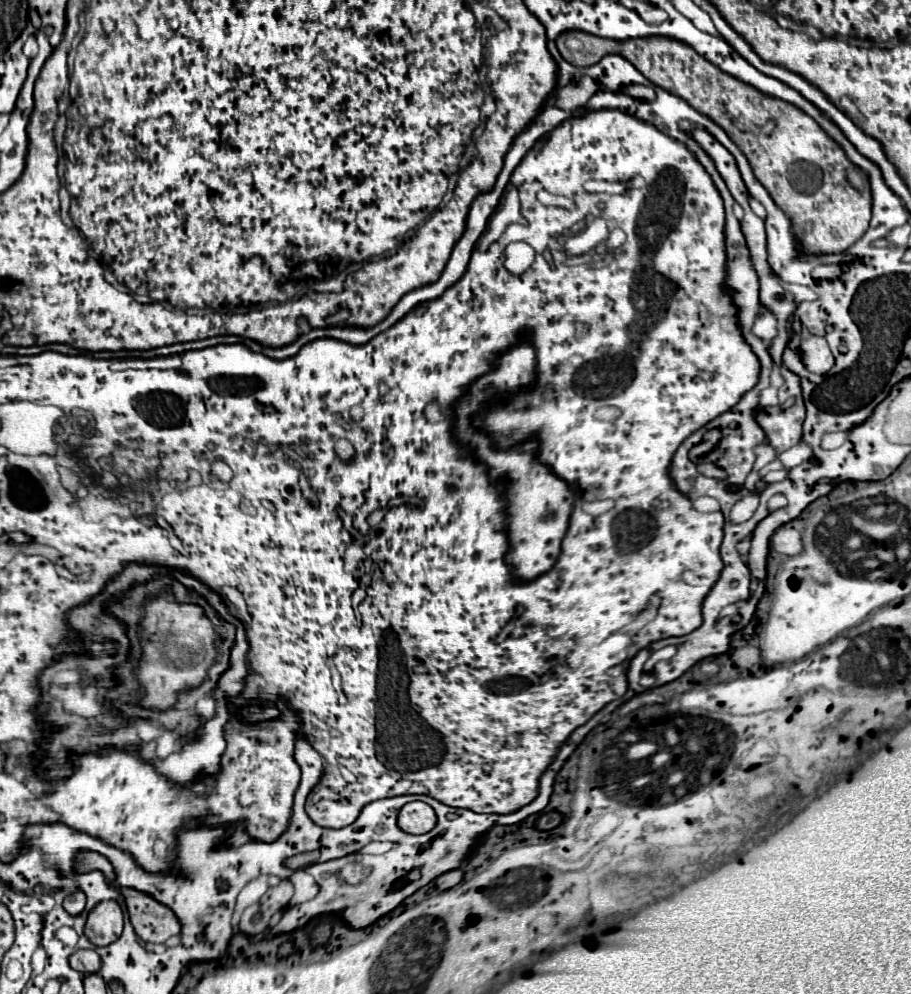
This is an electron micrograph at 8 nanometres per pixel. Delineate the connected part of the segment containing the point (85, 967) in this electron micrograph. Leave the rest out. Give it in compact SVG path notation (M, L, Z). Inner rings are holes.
M82 949L82 951L76 951L72 957L70 957L70 965L76 969L76 971L84 971L84 973L96 973L102 965L100 961L100 955L96 951L88 951L88 949Z

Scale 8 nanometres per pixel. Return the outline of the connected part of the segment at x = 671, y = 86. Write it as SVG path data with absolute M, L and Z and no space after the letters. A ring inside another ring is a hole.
M566 31L556 39L556 47L560 55L574 67L590 67L608 53L620 53L648 81L682 97L710 119L720 121L728 137L746 155L754 177L764 185L774 203L790 217L792 231L800 243L798 249L804 253L838 255L866 233L872 211L872 195L868 185L856 189L848 181L848 169L852 169L852 163L846 159L842 147L834 143L810 115L794 105L760 93L758 89L720 71L692 47L666 37L614 43L584 31ZM574 39L580 45L572 47ZM732 119L742 121L748 131L738 131Z

